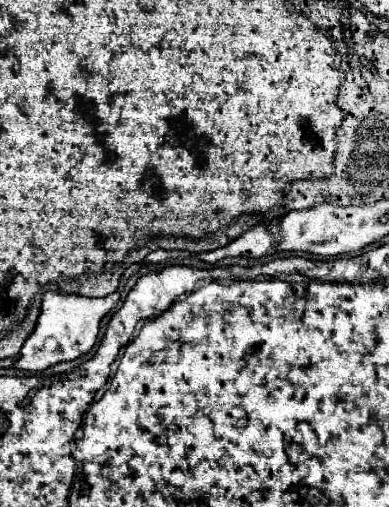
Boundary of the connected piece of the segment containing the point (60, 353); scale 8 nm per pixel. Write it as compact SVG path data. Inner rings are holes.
M58 291L44 293L42 311L40 311L36 329L26 339L16 359L16 367L24 371L44 371L56 363L74 361L76 357L88 353L92 345L96 343L102 317L118 303L118 299L120 299L120 293L112 293L102 299L90 299L82 295L64 295Z

